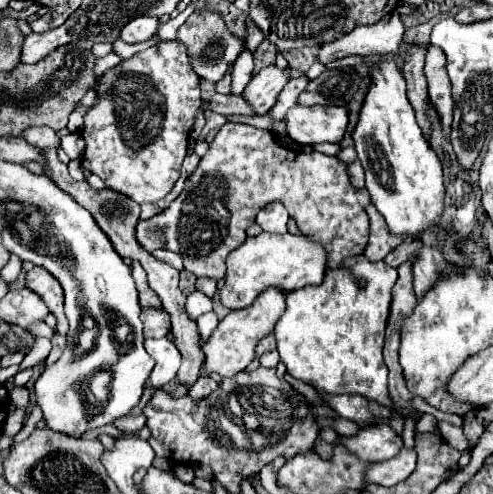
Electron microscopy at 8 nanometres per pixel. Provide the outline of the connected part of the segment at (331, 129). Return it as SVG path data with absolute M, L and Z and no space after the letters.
M294 106L286 114L286 134L298 144L342 140L348 126L348 112L342 106Z

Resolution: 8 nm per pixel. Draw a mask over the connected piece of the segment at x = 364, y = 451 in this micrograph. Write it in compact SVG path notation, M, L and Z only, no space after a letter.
M376 424L362 428L354 436L340 436L338 444L362 462L378 462L396 456L402 448L402 438L390 426Z

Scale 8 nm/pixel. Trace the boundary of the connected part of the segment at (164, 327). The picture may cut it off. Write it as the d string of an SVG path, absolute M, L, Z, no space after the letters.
M144 308L140 314L144 338L162 338L170 332L170 314L164 308Z

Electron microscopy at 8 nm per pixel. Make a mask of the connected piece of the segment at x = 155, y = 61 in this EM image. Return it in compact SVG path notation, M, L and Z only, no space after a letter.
M160 42L158 46L146 48L122 64L110 68L102 76L98 102L84 116L82 136L86 140L86 154L82 166L92 174L100 176L106 188L132 198L134 202L156 202L164 198L180 176L180 166L188 148L188 132L194 124L200 100L200 78L192 72L190 58L182 42Z

